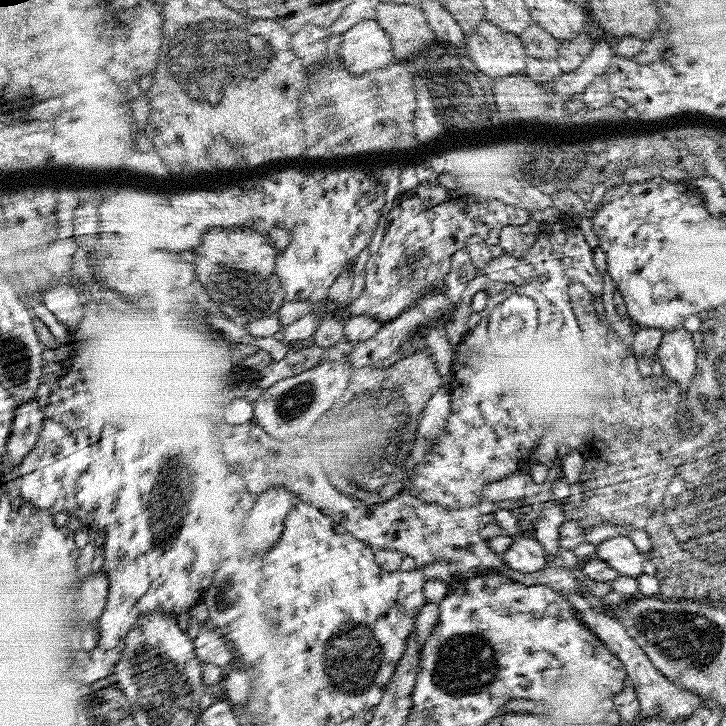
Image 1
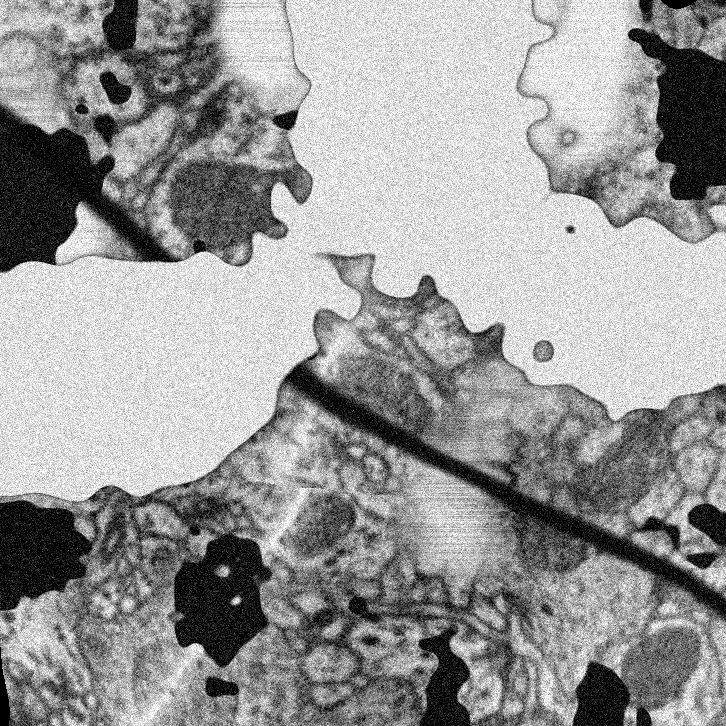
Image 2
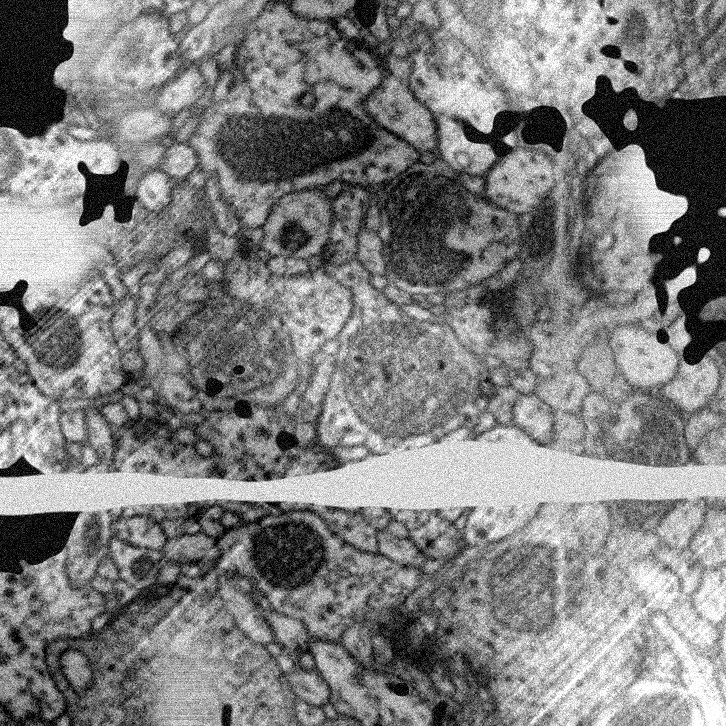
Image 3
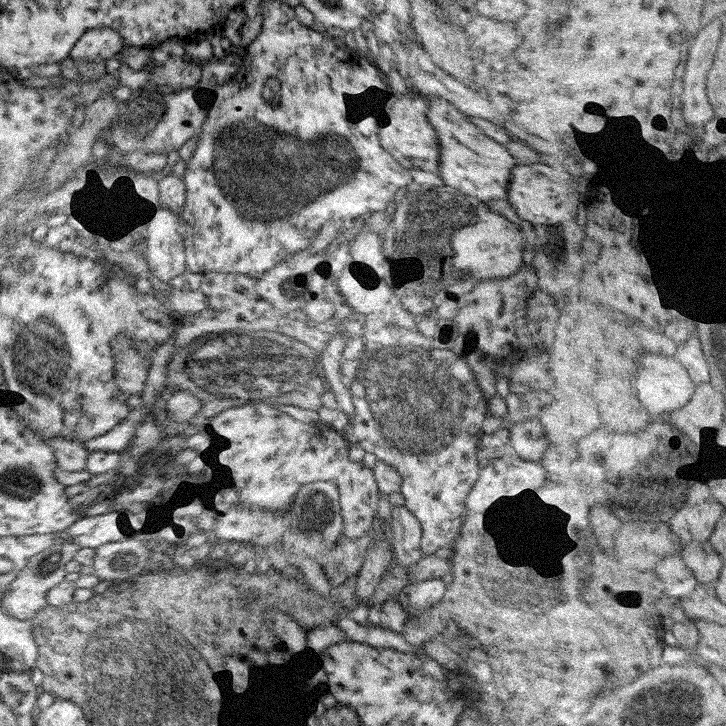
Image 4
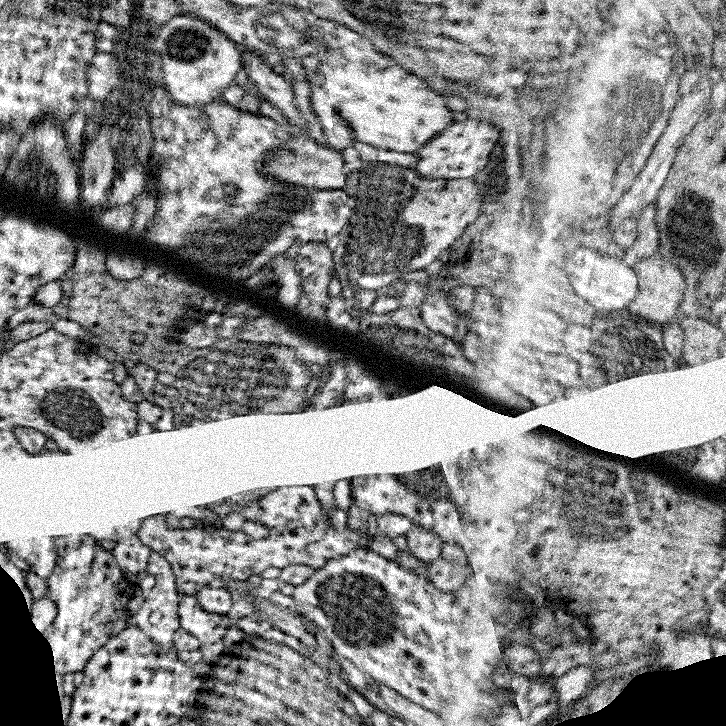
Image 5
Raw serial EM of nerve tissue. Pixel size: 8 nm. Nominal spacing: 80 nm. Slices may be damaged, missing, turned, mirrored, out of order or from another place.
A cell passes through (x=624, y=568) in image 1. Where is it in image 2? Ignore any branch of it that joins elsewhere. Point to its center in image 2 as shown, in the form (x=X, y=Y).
(x=159, y=560)

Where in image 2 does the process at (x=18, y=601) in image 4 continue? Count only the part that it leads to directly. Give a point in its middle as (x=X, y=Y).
(x=115, y=527)

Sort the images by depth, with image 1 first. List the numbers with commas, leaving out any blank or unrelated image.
1, 4, 2, 3, 5

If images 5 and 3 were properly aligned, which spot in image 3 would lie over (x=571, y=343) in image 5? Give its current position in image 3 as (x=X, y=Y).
(x=592, y=408)

